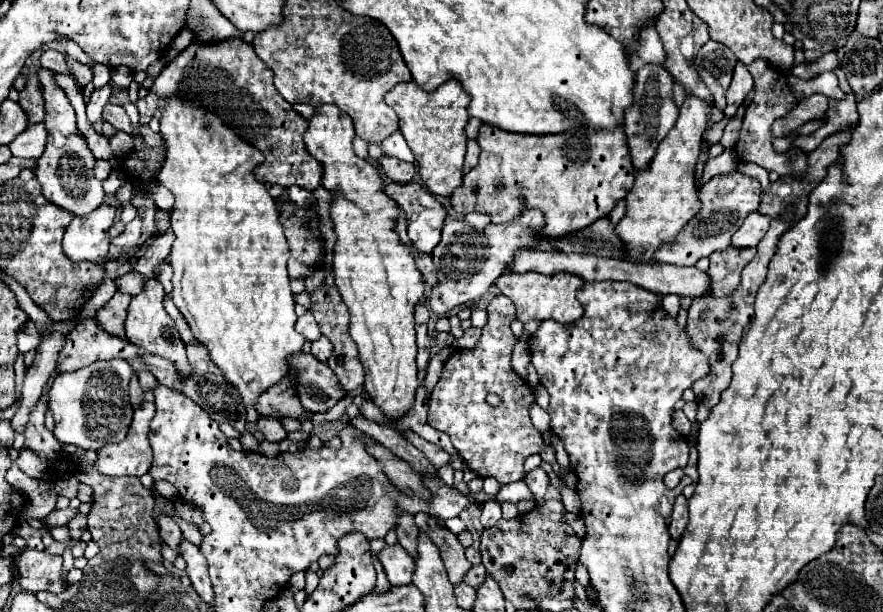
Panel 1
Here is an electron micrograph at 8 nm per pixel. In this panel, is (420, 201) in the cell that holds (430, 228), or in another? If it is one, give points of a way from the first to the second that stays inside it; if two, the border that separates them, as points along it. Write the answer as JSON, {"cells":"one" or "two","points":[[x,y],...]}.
{"cells":"one","points":[[425,227],[429,214],[437,209]]}

